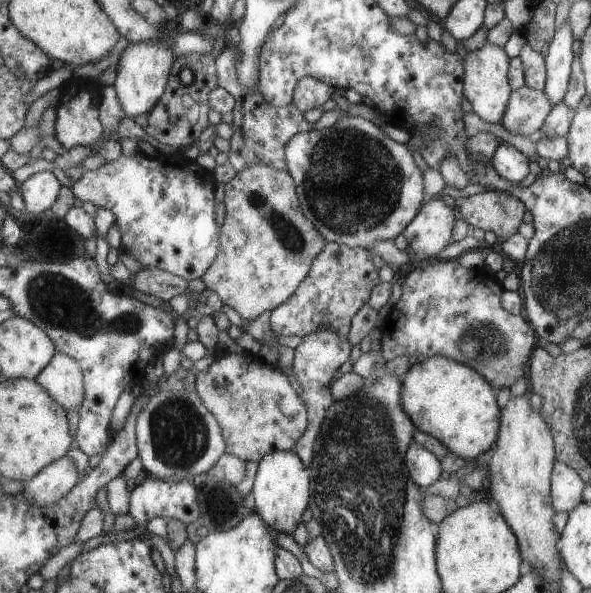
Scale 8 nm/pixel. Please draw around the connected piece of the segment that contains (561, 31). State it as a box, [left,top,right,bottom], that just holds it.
[543,19,575,105]

